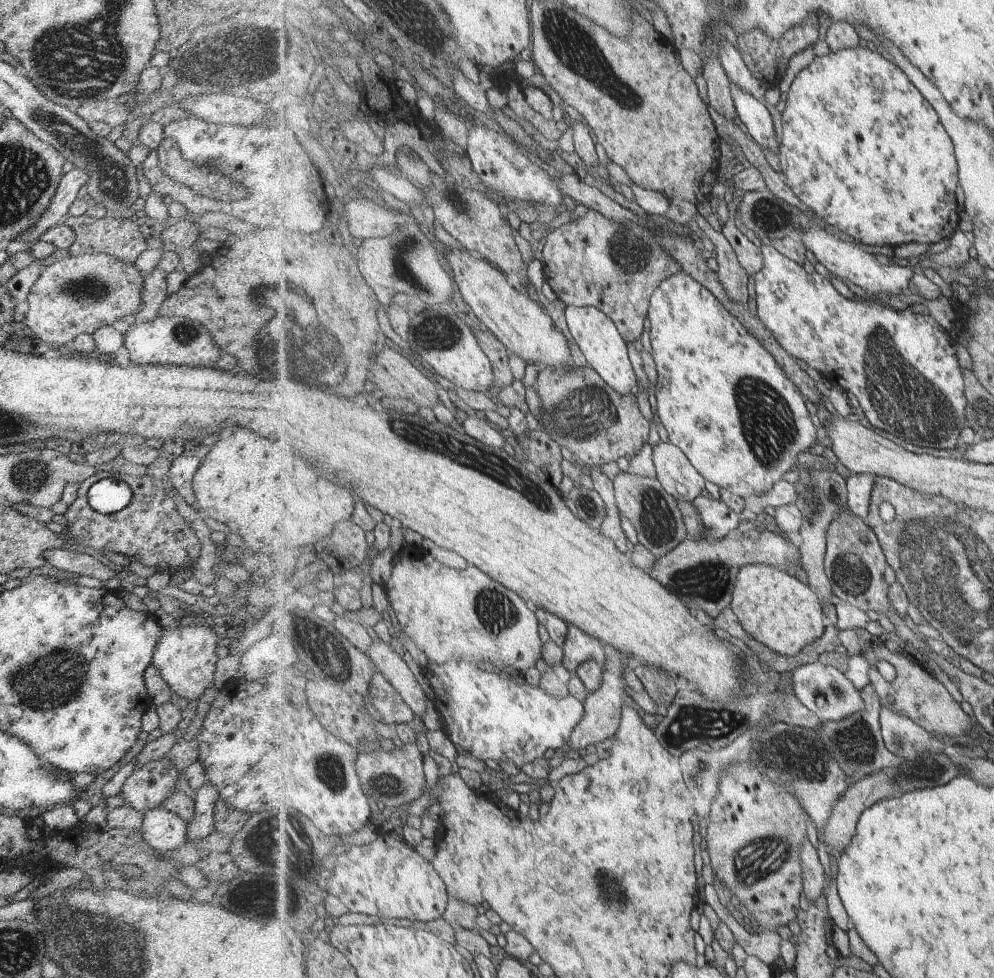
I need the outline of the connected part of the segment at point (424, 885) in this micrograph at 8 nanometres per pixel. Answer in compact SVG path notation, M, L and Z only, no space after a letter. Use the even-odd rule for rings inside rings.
M378 830L378 839L362 847L352 847L347 854L339 856L339 862L335 864L335 872L331 872L328 880L327 891L333 897L339 898L355 914L371 914L376 917L394 918L408 921L439 921L443 919L448 904L449 896L447 888L439 876L439 872L433 868L433 864L419 855L417 848L413 848L405 840L392 840L388 833Z

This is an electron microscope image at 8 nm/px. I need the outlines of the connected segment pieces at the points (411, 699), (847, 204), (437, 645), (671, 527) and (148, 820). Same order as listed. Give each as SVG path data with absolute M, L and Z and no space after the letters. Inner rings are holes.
M373 634L375 640L371 650L366 654L373 660L376 671L381 672L388 684L402 698L416 715L427 714L427 694L423 692L421 682L415 678L411 668L405 664L405 660L399 657L390 644L380 640Z
M871 45L862 48L857 46L857 48L845 48L845 50L839 50L839 52L830 51L825 56L817 56L813 59L813 61L801 70L794 81L792 82L789 91L783 96L785 103L785 110L781 113L781 121L782 128L781 130L781 141L779 142L779 167L780 173L778 176L782 179L782 181L791 189L791 192L799 198L801 202L803 202L809 209L813 210L813 213L819 220L823 220L827 224L835 227L841 231L841 233L845 233L845 235L853 238L854 240L858 240L863 245L871 245L871 246L889 246L890 248L896 248L901 244L908 243L917 243L917 244L929 244L929 243L940 243L941 240L950 239L953 236L954 232L958 229L959 226L959 213L962 209L961 207L961 198L959 191L959 168L956 153L954 150L954 145L952 142L952 138L948 134L948 130L945 129L944 124L941 124L941 120L939 120L939 114L936 112L936 109L931 105L931 102L925 98L924 94L920 92L920 89L917 88L915 84L907 77L907 74L899 68L896 64L893 64L889 58L885 58L883 54L879 54L879 52L873 48Z
M425 549L423 551L418 559L399 556L397 561L393 562L385 588L394 621L422 654L425 654L428 662L445 664L451 660L469 660L476 664L480 661L491 663L496 671L515 676L521 675L527 668L539 662L539 658L543 656L543 640L539 636L540 621L534 607L513 590L495 582L477 566L469 564L465 570L455 570L432 558Z
M622 473L613 480L613 486L619 512L633 524L639 535L638 542L651 550L653 556L668 556L669 552L673 552L687 539L687 528L677 501L665 490L658 478Z
M164 806L143 814L139 829L143 842L157 852L179 848L186 842L186 824Z

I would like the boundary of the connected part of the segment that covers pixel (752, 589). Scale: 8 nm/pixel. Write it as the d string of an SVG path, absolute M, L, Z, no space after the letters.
M749 564L739 570L730 607L746 633L781 655L796 656L805 646L819 640L828 624L821 600L807 584L803 584L787 571L767 564Z

